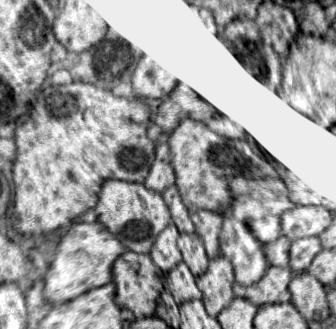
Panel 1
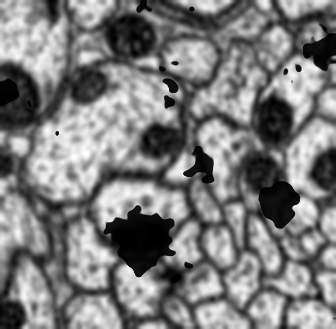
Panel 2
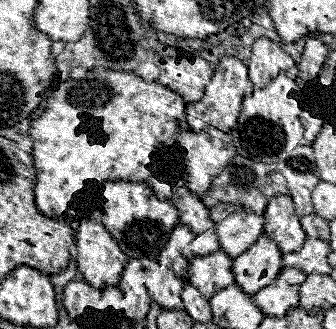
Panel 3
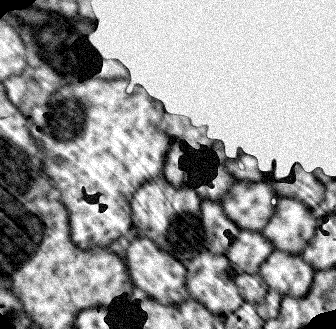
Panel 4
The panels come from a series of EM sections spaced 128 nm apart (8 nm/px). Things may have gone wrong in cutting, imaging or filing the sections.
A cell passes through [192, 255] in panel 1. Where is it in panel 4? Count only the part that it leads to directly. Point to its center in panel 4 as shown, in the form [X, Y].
[250, 203]

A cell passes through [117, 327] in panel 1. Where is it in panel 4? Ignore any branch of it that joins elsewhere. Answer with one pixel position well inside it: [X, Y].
[186, 326]

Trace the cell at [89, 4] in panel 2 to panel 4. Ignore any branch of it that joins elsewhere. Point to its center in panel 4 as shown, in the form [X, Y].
[0, 49]

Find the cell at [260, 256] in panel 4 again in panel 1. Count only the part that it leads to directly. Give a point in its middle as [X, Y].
[182, 283]

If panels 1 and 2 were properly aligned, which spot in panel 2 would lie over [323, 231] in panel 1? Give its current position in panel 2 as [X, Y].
[316, 225]

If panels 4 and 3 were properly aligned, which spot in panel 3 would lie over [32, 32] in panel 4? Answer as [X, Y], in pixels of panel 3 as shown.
[97, 8]

